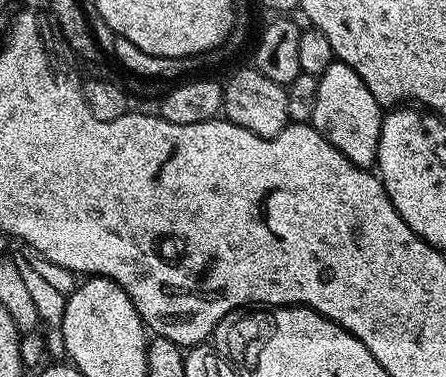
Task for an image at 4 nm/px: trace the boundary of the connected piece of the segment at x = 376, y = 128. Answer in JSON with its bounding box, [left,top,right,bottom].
[309,59,384,167]

